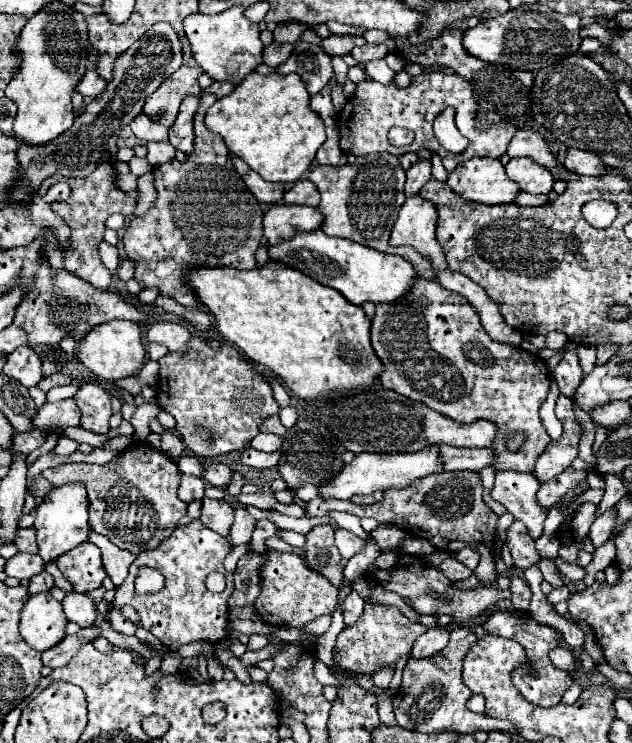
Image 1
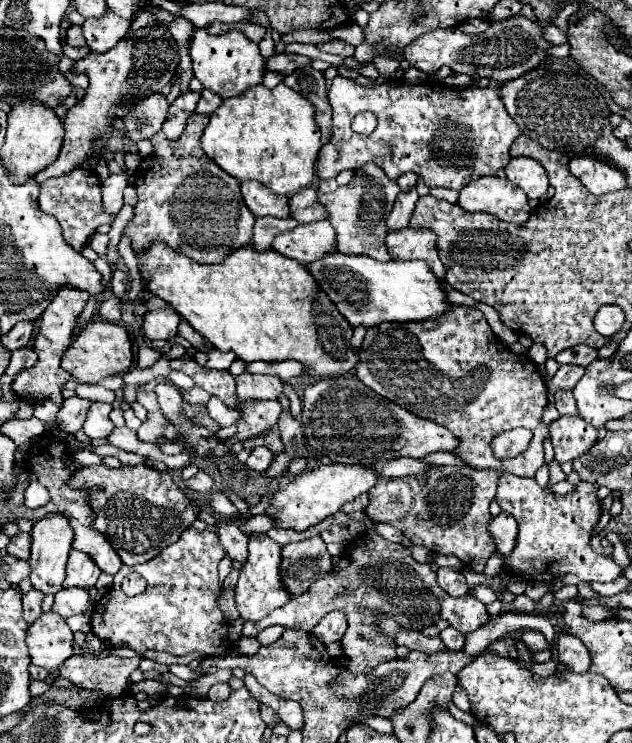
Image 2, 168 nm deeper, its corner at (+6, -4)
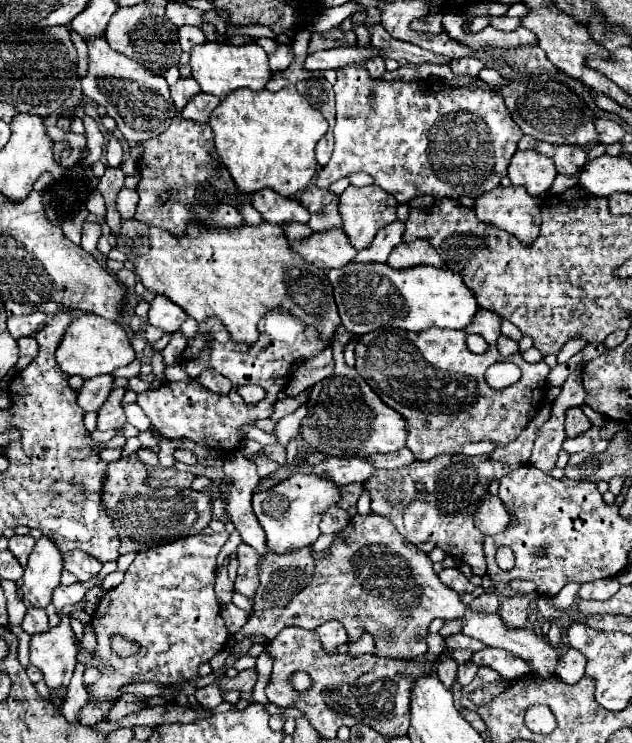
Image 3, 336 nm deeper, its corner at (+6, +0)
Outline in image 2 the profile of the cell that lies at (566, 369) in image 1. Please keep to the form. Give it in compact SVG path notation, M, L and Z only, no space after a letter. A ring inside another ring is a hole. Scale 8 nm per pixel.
M569 391L555 393L555 409L561 415L577 415L577 405L575 405L573 393L569 393Z

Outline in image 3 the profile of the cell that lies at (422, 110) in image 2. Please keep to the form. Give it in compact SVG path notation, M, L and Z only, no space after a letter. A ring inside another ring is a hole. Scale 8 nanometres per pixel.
M351 63L349 67L337 69L337 81L333 85L337 101L337 125L335 125L335 151L331 161L319 169L315 185L327 189L333 181L347 177L349 173L363 171L375 179L375 183L393 193L399 203L411 201L415 195L429 193L435 199L449 197L457 199L461 195L477 197L491 191L507 175L507 165L517 143L523 137L519 127L513 123L503 99L485 89L469 87L449 87L433 81L373 81L361 63ZM371 91L375 93L371 101Z

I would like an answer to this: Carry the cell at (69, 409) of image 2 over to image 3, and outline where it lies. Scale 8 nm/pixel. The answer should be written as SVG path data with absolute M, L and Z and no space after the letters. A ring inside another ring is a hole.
M97 375L83 383L83 389L77 395L77 405L83 409L83 413L97 411L101 407L101 403L111 393L111 383L113 383L111 375Z

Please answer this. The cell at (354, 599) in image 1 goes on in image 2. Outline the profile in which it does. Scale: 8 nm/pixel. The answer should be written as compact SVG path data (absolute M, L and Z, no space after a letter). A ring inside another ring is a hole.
M331 611L329 615L325 615L325 619L321 619L315 629L313 629L313 635L329 645L333 641L341 641L343 633L345 633L345 627L347 627L347 619L345 619L345 613L343 611Z

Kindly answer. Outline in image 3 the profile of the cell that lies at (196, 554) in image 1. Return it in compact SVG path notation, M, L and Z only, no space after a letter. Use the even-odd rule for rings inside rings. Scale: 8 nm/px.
M227 531L201 533L141 551L125 571L121 585L103 593L95 609L97 613L91 619L97 635L97 653L91 657L81 649L77 655L87 667L97 667L103 673L97 683L87 687L91 699L99 705L83 707L79 711L79 723L95 725L107 719L111 701L121 697L121 685L133 681L177 683L181 677L197 677L197 665L209 661L227 645L229 631L225 631L219 615L221 607L213 591L217 571L215 557L227 539ZM113 635L137 643L139 651L133 657L117 657L111 649Z

